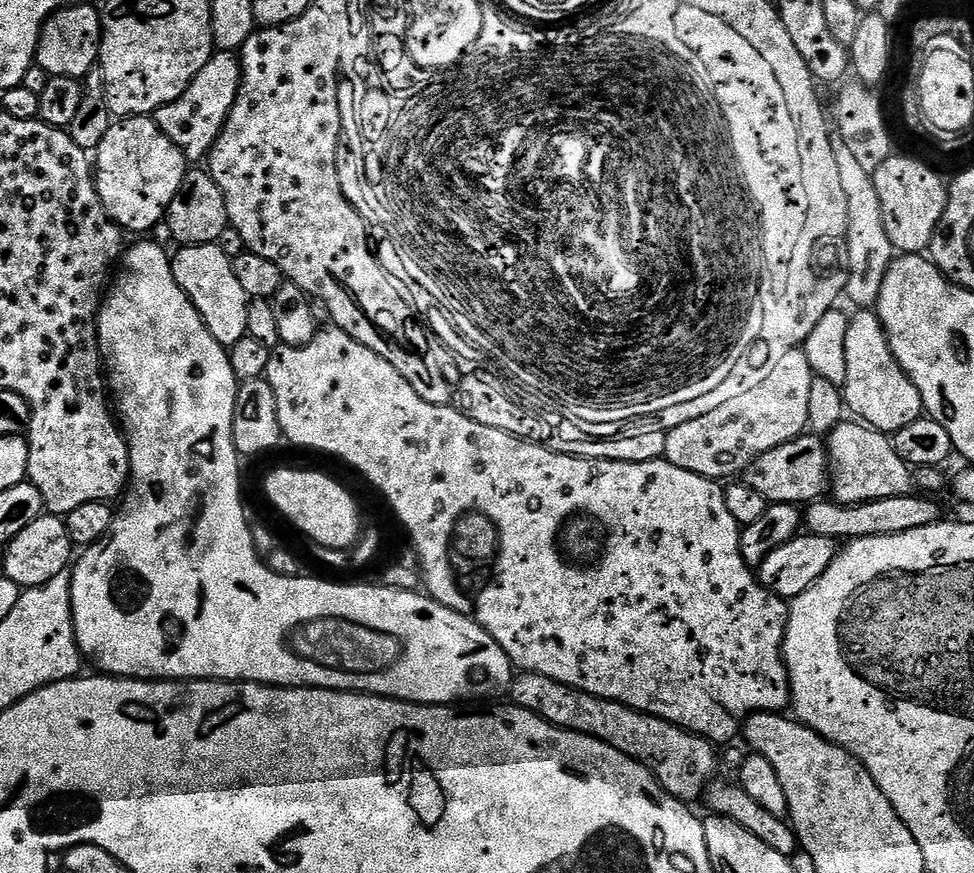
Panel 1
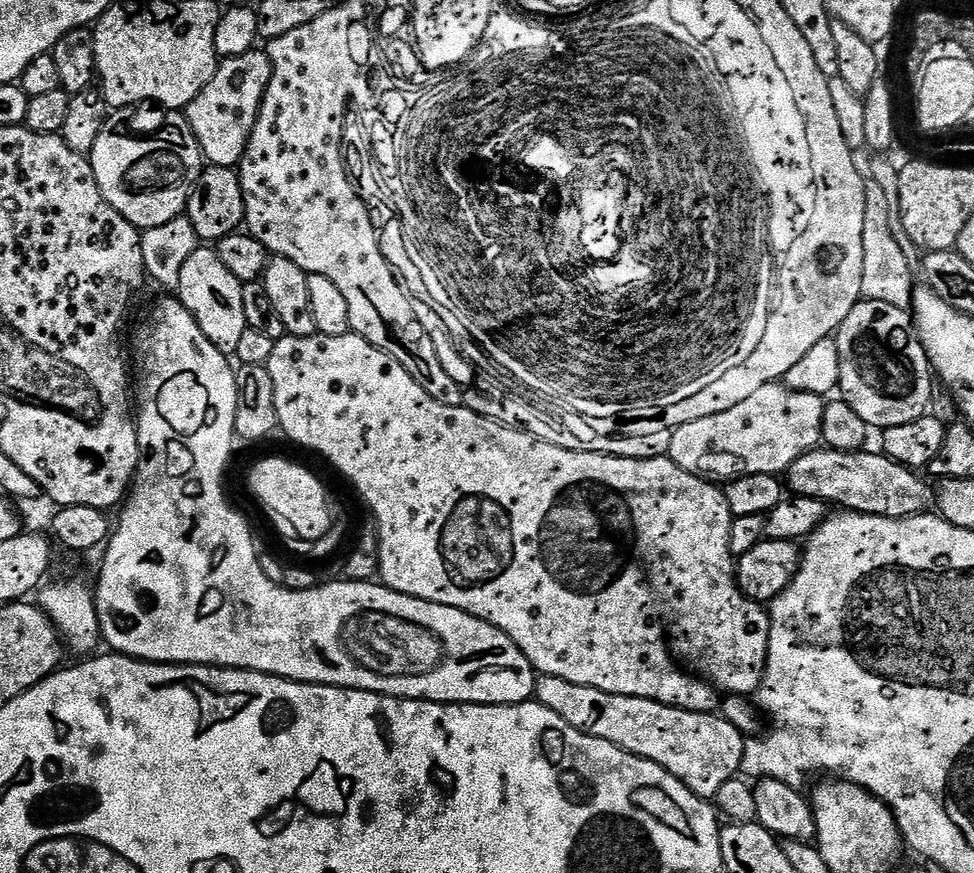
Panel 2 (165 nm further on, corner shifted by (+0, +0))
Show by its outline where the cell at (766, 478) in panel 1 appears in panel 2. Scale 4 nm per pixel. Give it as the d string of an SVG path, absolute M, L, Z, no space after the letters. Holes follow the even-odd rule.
M817 446L802 454L802 458L788 468L787 487L797 496L818 498L832 506L840 504L836 506L850 512L895 520L927 513L933 507L933 485L928 485L929 481L919 471L902 466L879 451L868 451L839 452L827 446Z

